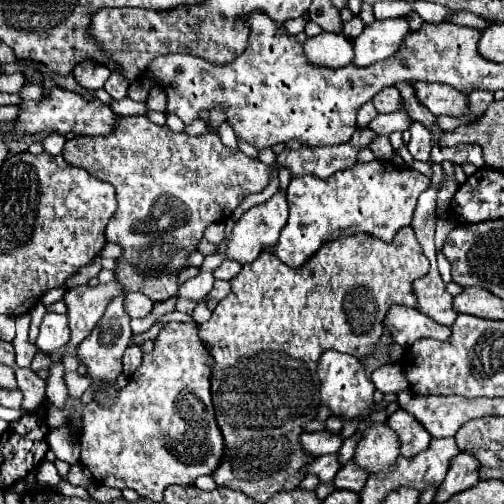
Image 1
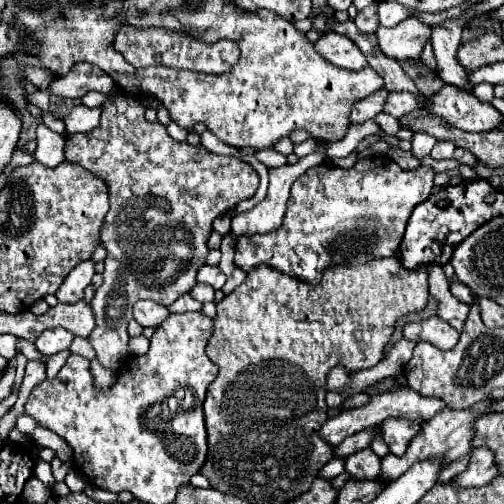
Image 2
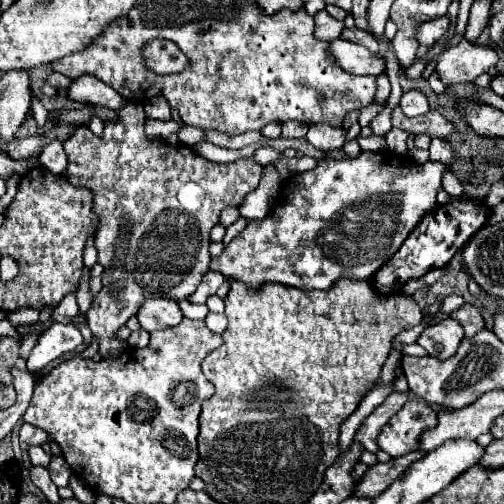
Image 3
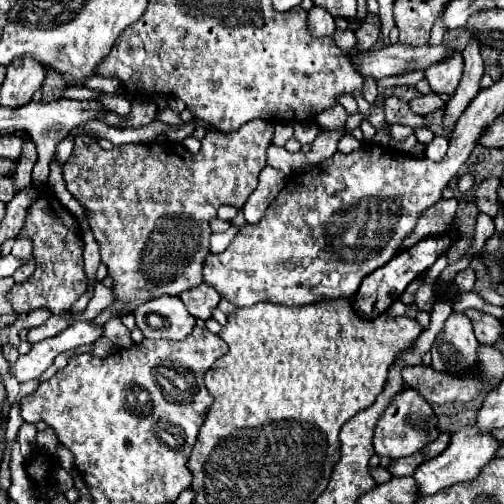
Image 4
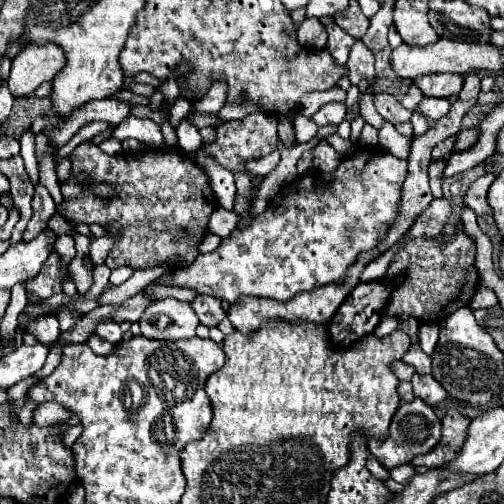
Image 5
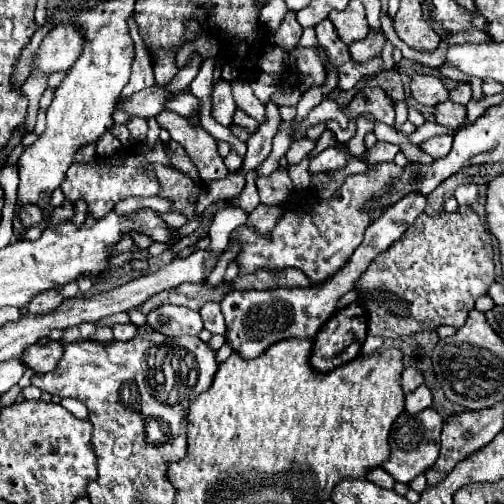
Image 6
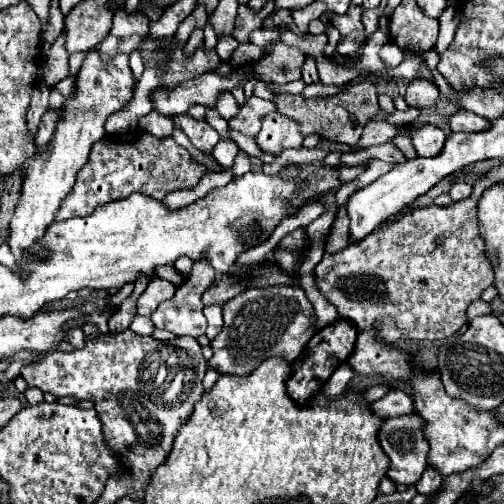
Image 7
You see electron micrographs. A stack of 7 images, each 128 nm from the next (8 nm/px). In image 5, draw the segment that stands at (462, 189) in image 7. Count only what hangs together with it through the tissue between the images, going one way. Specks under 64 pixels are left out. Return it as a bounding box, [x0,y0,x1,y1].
[464,174,494,216]

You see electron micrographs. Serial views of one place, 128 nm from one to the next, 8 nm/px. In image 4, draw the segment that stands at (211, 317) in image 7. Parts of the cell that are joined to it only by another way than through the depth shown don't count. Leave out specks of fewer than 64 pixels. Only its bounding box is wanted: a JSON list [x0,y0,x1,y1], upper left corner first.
[180,284,220,320]

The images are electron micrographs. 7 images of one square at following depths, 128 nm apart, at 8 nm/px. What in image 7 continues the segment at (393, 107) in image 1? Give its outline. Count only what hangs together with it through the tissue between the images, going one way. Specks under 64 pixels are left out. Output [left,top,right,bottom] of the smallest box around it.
[448,110,490,132]

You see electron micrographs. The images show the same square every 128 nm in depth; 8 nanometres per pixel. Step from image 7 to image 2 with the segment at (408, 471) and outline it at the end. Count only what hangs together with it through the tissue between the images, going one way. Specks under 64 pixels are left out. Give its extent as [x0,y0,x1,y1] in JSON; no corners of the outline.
[380,418,420,456]

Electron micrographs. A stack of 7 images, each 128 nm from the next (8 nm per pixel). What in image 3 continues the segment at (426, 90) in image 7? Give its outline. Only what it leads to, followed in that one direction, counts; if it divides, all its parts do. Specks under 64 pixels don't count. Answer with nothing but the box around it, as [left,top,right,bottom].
[436,40,500,86]

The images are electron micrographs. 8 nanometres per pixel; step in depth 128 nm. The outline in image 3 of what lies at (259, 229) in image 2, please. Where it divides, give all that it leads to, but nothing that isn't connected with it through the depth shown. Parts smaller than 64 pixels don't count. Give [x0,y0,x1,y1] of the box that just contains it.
[306,124,346,152]

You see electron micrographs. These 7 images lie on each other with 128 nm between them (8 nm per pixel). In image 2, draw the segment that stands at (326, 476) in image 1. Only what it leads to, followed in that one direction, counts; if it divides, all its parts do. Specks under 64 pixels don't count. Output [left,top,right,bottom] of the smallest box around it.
[334,430,372,460]

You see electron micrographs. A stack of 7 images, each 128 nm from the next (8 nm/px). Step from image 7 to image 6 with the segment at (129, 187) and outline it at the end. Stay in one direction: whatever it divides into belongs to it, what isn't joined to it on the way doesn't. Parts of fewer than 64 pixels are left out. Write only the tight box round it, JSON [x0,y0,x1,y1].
[62,144,170,219]

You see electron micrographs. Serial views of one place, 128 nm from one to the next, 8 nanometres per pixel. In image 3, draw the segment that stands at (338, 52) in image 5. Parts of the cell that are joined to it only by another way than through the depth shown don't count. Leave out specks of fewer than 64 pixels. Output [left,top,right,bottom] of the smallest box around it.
[340,28,380,54]

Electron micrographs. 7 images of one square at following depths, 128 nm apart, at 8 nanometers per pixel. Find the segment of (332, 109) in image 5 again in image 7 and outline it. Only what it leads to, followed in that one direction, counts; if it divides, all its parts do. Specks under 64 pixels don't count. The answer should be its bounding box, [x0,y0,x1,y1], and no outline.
[256,112,304,154]

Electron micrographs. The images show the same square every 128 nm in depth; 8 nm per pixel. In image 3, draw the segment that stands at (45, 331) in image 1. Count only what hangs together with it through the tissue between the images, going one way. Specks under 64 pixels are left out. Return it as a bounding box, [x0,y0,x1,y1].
[28,324,82,372]

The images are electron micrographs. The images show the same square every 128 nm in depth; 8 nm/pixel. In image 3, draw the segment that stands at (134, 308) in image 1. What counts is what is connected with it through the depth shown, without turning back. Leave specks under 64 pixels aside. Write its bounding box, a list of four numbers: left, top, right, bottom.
[136,298,182,332]

